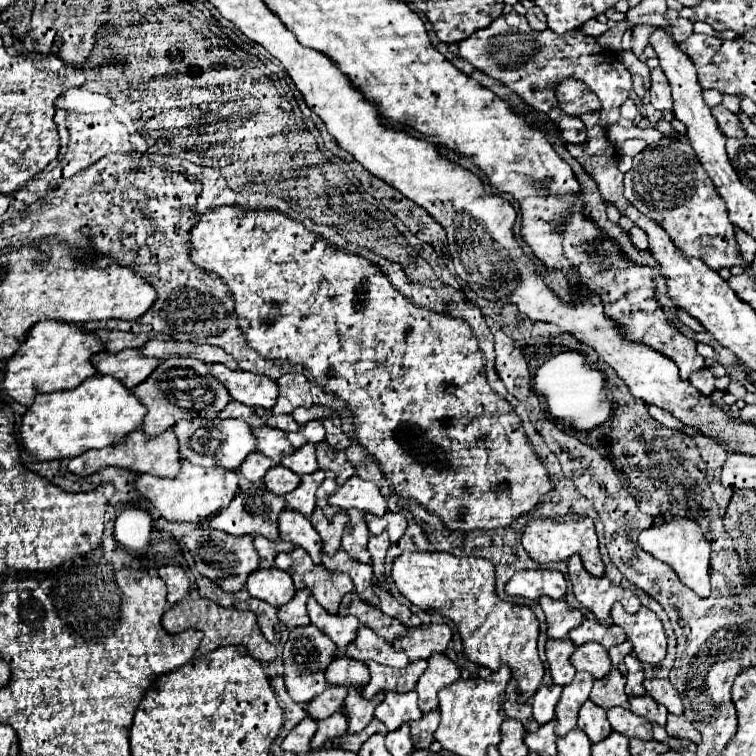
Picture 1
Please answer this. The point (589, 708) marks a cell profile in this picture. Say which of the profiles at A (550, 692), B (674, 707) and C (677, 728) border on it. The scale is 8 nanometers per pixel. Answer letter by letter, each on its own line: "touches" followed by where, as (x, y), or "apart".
A: apart
B: apart
C: apart

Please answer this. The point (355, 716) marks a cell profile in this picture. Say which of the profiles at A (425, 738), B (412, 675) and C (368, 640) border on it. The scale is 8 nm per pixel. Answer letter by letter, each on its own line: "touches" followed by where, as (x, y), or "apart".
A: apart
B: touches (369, 698)
C: apart

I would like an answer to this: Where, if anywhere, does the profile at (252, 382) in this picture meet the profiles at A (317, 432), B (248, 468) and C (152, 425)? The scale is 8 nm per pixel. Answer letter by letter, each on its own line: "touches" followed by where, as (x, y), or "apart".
A: apart
B: apart
C: touches (220, 382)

